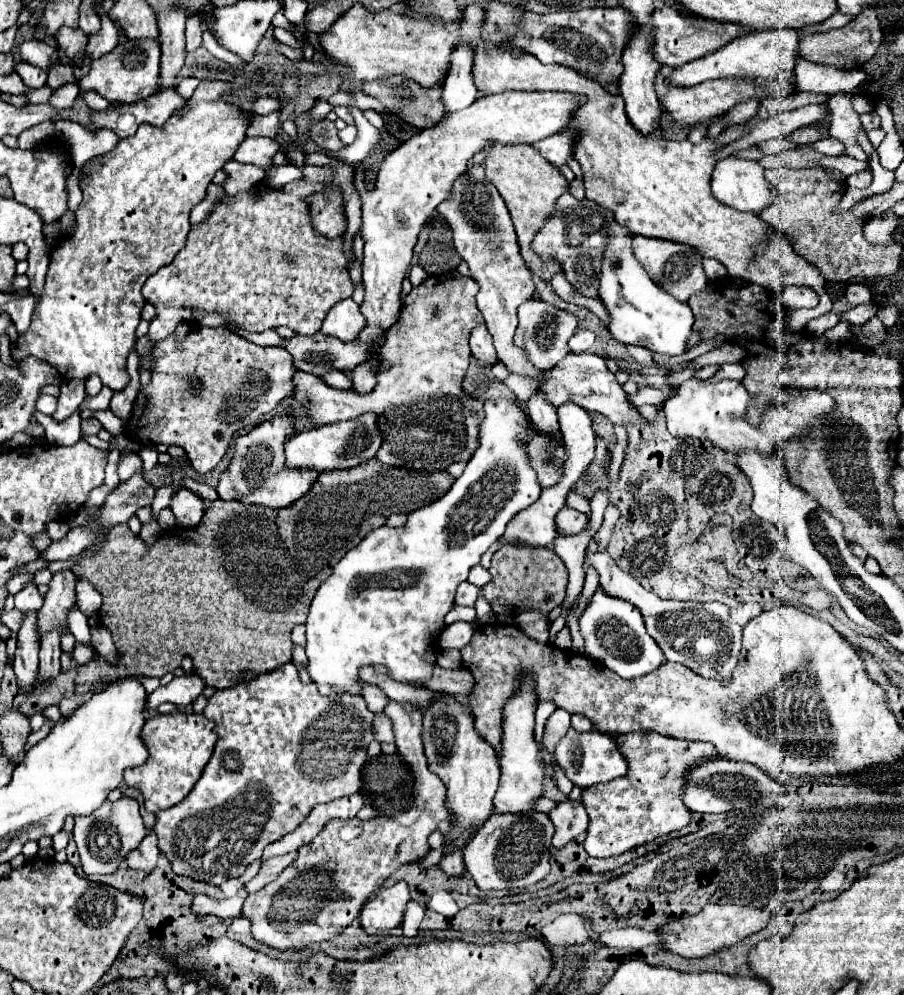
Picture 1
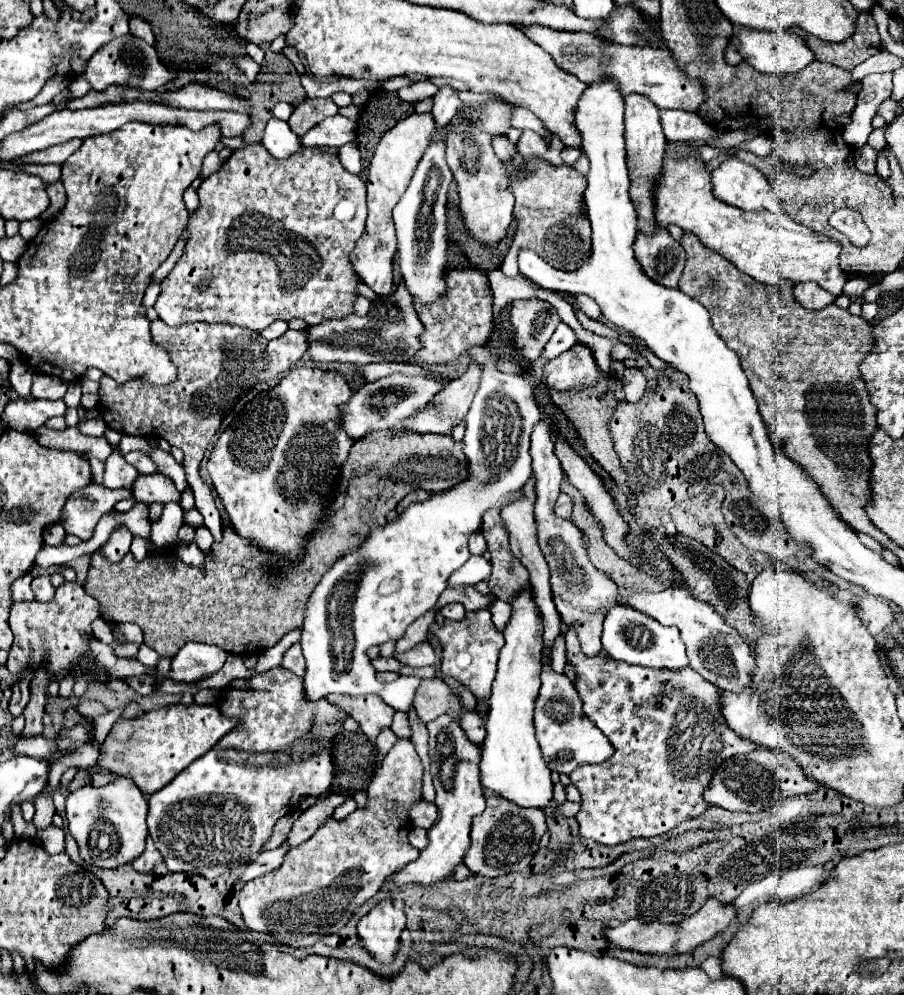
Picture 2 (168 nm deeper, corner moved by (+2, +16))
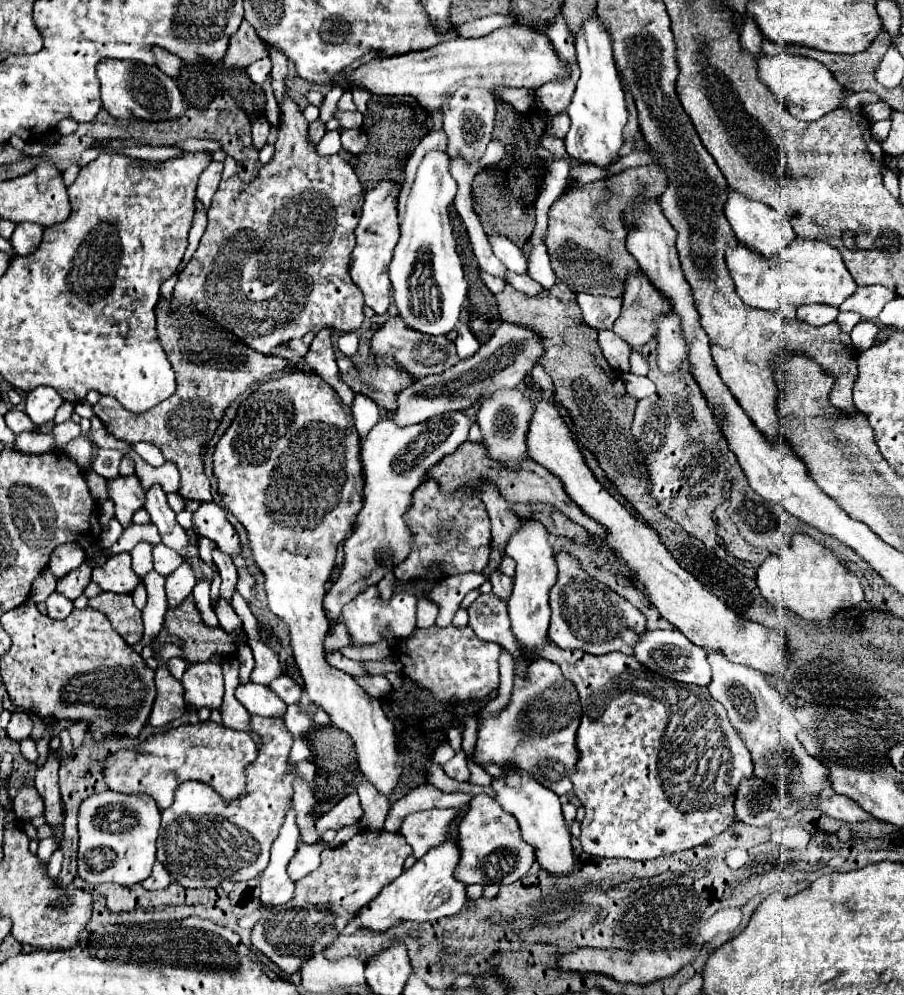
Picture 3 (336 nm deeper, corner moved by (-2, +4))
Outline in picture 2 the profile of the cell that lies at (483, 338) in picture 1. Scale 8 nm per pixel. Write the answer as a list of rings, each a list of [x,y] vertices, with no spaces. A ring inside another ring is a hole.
[[[470,362],[462,378],[444,384],[442,392],[432,398],[432,410],[400,420],[394,428],[408,428],[418,434],[450,434],[454,426],[464,422],[464,416],[474,400],[474,392],[478,390],[480,376],[482,364]]]

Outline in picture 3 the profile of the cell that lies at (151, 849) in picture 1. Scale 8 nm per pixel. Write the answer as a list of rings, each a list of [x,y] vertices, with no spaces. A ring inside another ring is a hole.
[[[160,862],[154,864],[152,876],[142,882],[142,886],[144,886],[146,890],[162,890],[162,888],[166,888],[166,886],[170,886],[170,884],[172,884],[172,878],[170,878],[170,874],[166,872],[166,868],[164,868]]]

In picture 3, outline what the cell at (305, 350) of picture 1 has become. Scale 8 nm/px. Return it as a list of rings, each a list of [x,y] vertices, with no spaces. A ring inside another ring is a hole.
[[[390,318],[372,338],[372,352],[376,356],[386,356],[390,354],[404,370],[408,370],[410,374],[414,374],[416,378],[424,378],[424,376],[434,376],[434,374],[442,374],[448,368],[452,368],[454,364],[458,364],[458,354],[454,352],[454,344],[446,338],[446,336],[428,336],[422,332],[414,332],[410,328],[404,326],[402,318]]]

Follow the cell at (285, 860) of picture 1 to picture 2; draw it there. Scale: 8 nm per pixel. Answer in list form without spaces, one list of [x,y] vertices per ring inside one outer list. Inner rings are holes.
[[[332,794],[328,800],[318,802],[318,804],[314,804],[312,808],[308,808],[306,812],[302,812],[300,818],[294,822],[294,826],[292,826],[292,830],[290,830],[290,834],[288,834],[288,838],[286,838],[284,844],[286,844],[288,848],[292,848],[292,846],[298,846],[298,844],[302,844],[304,840],[312,838],[314,832],[324,824],[324,820],[326,820],[328,816],[332,816],[334,808],[340,806],[342,802],[344,802],[344,796]]]

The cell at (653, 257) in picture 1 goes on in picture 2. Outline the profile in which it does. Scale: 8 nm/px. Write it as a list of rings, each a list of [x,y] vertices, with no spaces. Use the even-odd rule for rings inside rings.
[[[658,226],[658,228],[654,228],[652,234],[638,232],[636,242],[634,242],[634,254],[636,254],[636,260],[642,264],[642,270],[654,282],[658,282],[662,286],[668,286],[668,288],[676,288],[678,286],[678,280],[680,280],[682,270],[686,266],[686,252],[684,252],[682,244],[678,240],[674,240],[666,228]]]

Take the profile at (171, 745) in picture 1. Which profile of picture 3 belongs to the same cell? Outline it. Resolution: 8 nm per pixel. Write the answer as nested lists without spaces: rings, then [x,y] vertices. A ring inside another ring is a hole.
[[[208,720],[208,722],[198,722],[198,724],[184,724],[180,728],[166,732],[166,734],[160,734],[160,736],[150,736],[142,744],[142,748],[138,748],[138,750],[116,752],[114,756],[110,756],[106,760],[104,778],[106,778],[108,788],[114,790],[114,792],[152,796],[160,810],[172,806],[176,788],[182,782],[188,782],[188,780],[198,780],[198,782],[210,784],[222,796],[222,800],[230,802],[230,800],[236,800],[244,792],[244,788],[246,788],[246,766],[250,766],[256,760],[256,756],[258,756],[258,748],[246,732],[230,730],[226,726],[218,726],[218,724]]]

